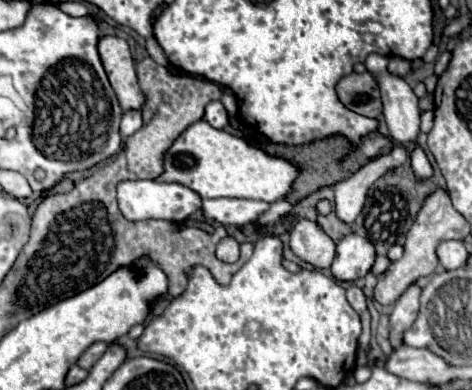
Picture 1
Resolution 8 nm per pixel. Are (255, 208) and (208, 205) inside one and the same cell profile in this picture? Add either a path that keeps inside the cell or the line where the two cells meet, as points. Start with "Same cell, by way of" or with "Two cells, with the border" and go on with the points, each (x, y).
Same cell, by way of (231, 209)

